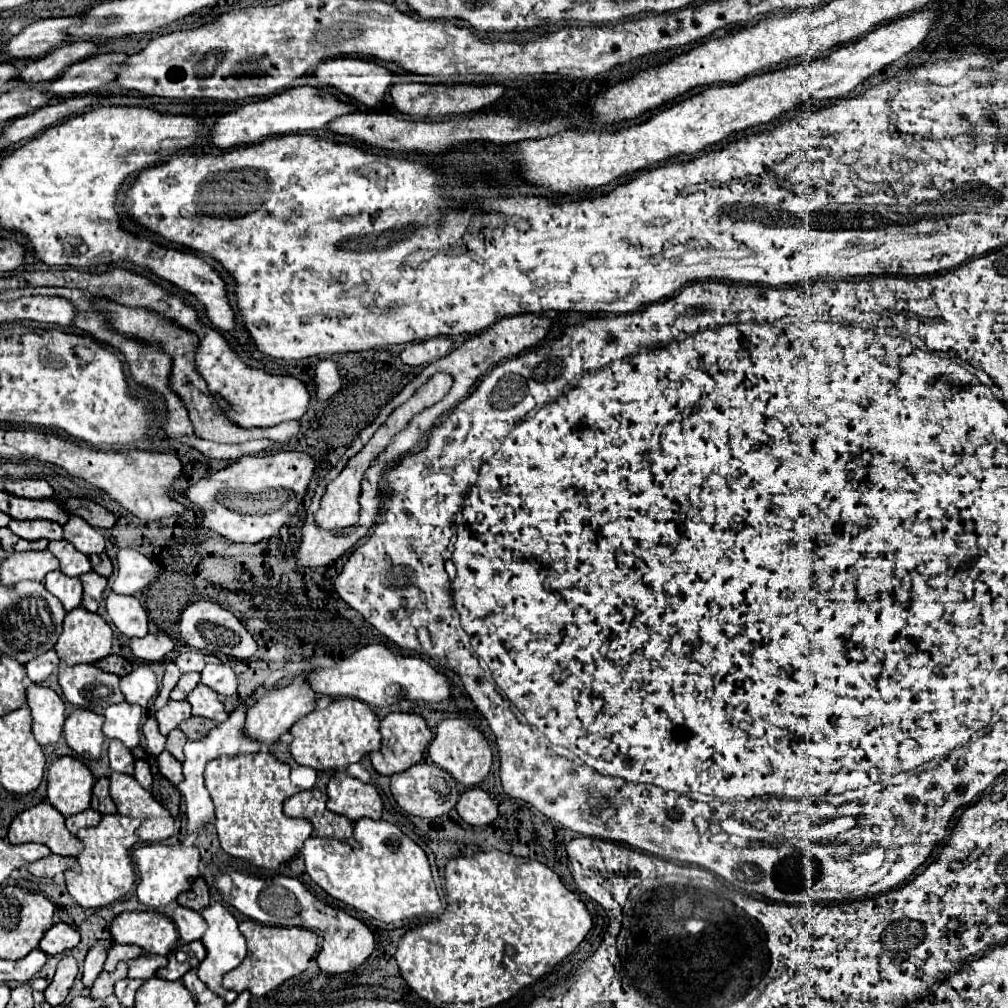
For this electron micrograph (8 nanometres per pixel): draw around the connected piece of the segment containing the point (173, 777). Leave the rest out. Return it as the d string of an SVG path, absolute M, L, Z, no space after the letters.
M162 752L158 756L158 768L160 768L160 774L168 778L172 784L182 782L182 766L174 756L170 756L170 752Z

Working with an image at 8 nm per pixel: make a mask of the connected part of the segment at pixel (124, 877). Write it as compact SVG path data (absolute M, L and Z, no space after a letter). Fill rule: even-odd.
M122 814L102 816L100 824L94 828L78 830L78 838L84 842L84 850L78 854L82 872L64 872L66 888L72 898L84 908L102 908L122 896L126 896L136 880L132 866L132 846L138 842L136 828L140 826L138 818L128 818Z

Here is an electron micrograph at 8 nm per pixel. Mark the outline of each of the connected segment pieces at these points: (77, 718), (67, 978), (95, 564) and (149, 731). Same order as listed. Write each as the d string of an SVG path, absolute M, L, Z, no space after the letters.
M74 710L64 724L64 738L68 746L74 750L74 754L84 756L90 754L90 758L98 760L104 744L104 734L102 734L102 724L104 716L94 714L90 710Z
M64 954L62 960L60 960L60 964L58 964L58 968L56 968L56 974L54 974L52 982L44 990L46 1002L50 1006L60 1006L66 1000L66 996L68 996L72 984L74 984L76 974L78 974L76 960L70 954Z
M106 552L90 556L90 564L92 564L92 570L94 570L96 574L104 576L104 578L108 578L108 576L112 574L112 562L110 562L110 558L106 556Z
M150 716L150 718L144 722L142 732L144 732L144 738L146 738L146 752L152 754L152 756L158 756L158 754L164 750L166 738L158 732L158 724L156 724L154 716Z

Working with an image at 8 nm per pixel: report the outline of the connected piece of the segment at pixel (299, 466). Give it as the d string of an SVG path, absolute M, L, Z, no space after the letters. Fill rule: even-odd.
M304 452L242 456L240 460L232 462L230 466L226 466L218 472L212 472L210 476L198 480L196 484L190 484L184 490L184 496L192 504L196 504L200 510L200 516L196 518L198 526L216 532L230 542L262 542L262 540L272 538L290 520L290 516L296 514L298 506L302 504L302 496L310 484L312 472L314 472L314 460Z

